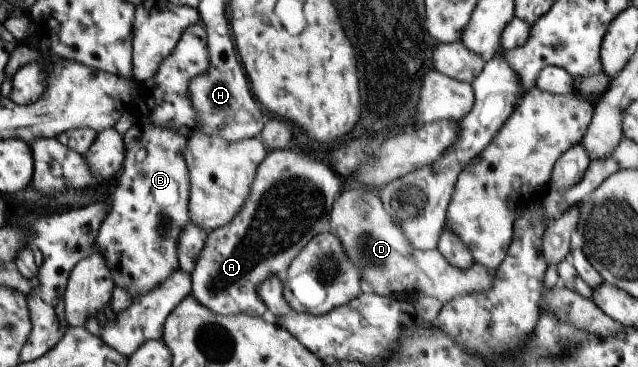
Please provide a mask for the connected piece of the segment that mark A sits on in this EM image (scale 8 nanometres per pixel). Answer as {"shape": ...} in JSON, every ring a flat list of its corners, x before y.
{"shape":[[289,149,268,151,261,164,257,166,255,178,249,188,249,196,245,197,241,210,231,218,229,224,223,224,207,233,205,246,199,252,191,280,191,296,213,314,234,315,245,314,253,318,268,317,265,304,257,296,259,284,269,276,282,276,289,263,297,253,316,234,326,232,329,228,329,212,335,197,343,184,342,179,334,170,329,170,321,161,307,158,307,155,291,152]]}

